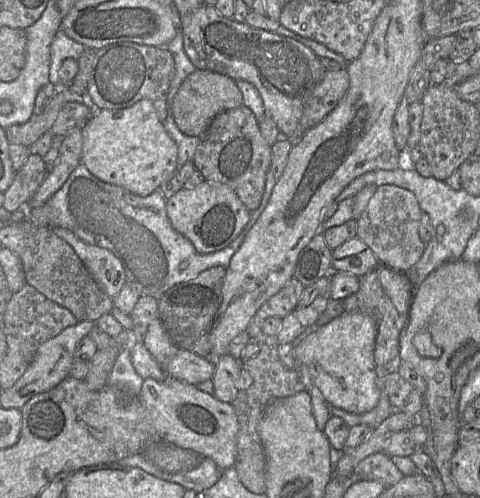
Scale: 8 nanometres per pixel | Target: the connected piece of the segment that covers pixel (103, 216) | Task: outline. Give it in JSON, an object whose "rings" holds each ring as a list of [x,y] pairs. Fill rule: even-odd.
{"rings":[[[82,163],[70,173],[43,207],[48,226],[66,228],[82,241],[111,251],[123,266],[126,282],[132,284],[140,296],[159,300],[174,285],[187,282],[208,268],[226,268],[229,265],[231,257],[265,209],[275,183],[276,179],[269,169],[261,203],[251,211],[247,224],[225,248],[206,254],[198,253],[191,241],[172,227],[160,186],[148,196],[141,197],[122,187],[103,182]],[[183,261],[188,262],[186,269],[180,269]]]}

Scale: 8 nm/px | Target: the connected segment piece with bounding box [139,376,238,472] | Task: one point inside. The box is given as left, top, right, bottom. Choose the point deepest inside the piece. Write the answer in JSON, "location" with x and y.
{"location":[181,414]}

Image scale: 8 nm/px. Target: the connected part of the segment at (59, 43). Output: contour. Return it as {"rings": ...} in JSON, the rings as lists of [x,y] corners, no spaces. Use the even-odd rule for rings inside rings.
{"rings":[[[60,29],[55,33],[50,45],[50,63],[49,63],[49,83],[57,89],[65,88],[59,78],[59,68],[62,62],[67,58],[77,60],[85,50],[96,50],[86,48],[82,44],[70,39]]]}

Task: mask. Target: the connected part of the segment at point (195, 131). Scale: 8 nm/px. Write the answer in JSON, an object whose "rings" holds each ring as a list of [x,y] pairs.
{"rings":[[[196,70],[180,85],[172,100],[172,111],[174,121],[182,133],[201,137],[217,114],[240,105],[242,94],[235,80],[210,70]]]}

